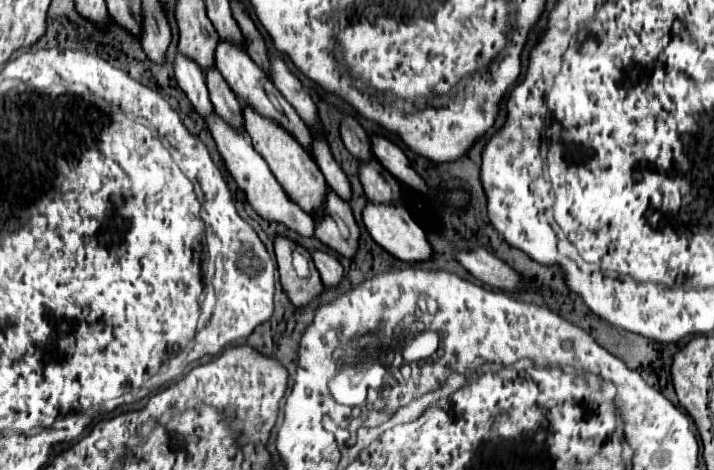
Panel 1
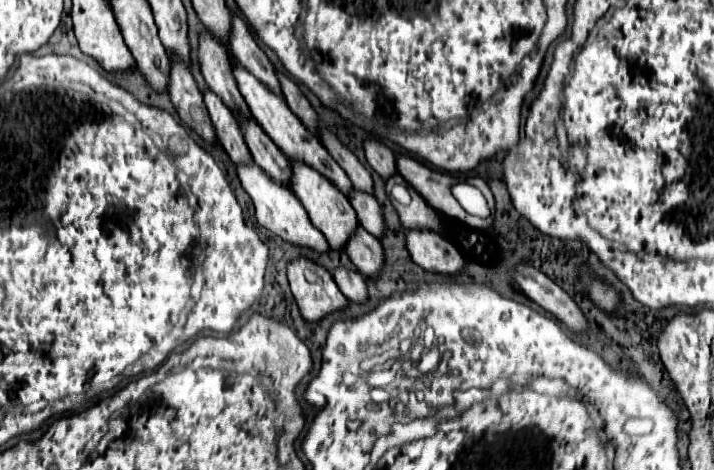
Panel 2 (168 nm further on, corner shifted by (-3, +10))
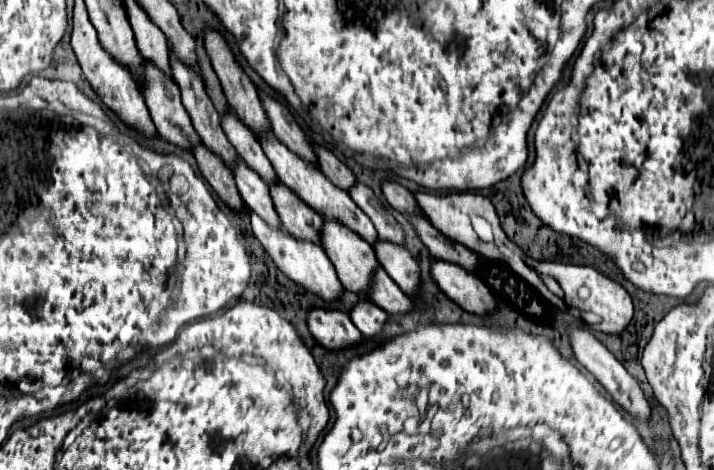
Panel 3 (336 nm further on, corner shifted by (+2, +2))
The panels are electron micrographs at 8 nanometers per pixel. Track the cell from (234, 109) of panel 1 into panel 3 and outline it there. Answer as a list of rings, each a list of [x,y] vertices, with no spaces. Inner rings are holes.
[[[274,184],[270,192],[272,192],[272,200],[274,200],[274,206],[282,220],[284,230],[296,240],[308,240],[320,246],[322,244],[320,232],[324,224],[320,214],[314,212],[300,198],[296,198],[296,194],[290,192],[284,184]]]

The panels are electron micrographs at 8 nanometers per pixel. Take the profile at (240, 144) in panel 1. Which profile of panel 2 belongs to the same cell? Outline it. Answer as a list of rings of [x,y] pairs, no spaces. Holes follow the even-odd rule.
[[[251,160],[249,164],[247,162],[237,164],[237,174],[239,174],[241,186],[245,188],[245,192],[251,196],[251,200],[255,204],[255,218],[263,228],[271,230],[273,234],[281,236],[283,240],[299,244],[299,246],[309,246],[317,252],[329,250],[329,244],[327,244],[323,232],[313,228],[303,204],[297,200],[297,196],[293,196],[293,192],[287,186],[283,186],[281,182],[273,180],[267,172],[263,172],[255,160]]]

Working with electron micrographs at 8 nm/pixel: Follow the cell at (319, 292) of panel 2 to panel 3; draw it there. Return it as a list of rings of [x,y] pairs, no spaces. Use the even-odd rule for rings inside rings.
[[[312,308],[308,314],[308,328],[314,338],[328,350],[344,350],[364,342],[350,316],[340,310]]]

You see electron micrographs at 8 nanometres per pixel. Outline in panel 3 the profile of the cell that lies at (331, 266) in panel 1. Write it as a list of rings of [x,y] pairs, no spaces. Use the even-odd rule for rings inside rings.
[[[360,300],[350,314],[354,326],[364,334],[364,338],[374,338],[384,330],[384,324],[388,322],[388,314],[378,308],[374,302]]]

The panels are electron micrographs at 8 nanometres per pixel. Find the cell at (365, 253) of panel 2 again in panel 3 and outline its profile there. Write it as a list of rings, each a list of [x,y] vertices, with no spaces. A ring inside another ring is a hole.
[[[378,268],[376,270],[376,276],[374,276],[374,282],[372,282],[372,290],[368,294],[368,298],[384,308],[388,314],[398,314],[398,316],[404,316],[404,312],[412,312],[414,308],[414,302],[412,298],[408,298],[396,284],[394,280],[384,272],[384,268]]]

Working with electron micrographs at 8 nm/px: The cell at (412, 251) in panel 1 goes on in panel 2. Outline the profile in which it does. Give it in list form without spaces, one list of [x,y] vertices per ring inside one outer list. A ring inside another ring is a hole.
[[[407,228],[405,240],[413,262],[429,272],[455,274],[465,266],[461,252],[445,236],[435,234],[433,230]]]

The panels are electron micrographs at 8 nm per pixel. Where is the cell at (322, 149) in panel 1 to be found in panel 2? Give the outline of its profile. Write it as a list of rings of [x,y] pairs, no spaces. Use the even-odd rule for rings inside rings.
[[[351,188],[347,198],[349,198],[351,206],[355,208],[357,218],[363,224],[363,228],[367,232],[373,232],[373,236],[381,238],[383,236],[383,216],[381,216],[381,208],[379,208],[377,200],[371,194],[361,192],[357,188]]]

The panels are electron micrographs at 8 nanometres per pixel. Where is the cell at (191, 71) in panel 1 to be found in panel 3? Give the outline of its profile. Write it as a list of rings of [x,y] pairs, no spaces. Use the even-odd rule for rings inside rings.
[[[240,160],[236,162],[234,170],[232,170],[240,196],[244,198],[244,202],[248,204],[248,208],[252,212],[256,212],[270,228],[280,230],[280,218],[276,216],[276,208],[270,196],[270,188],[260,180],[260,176],[256,176],[256,172],[248,172],[246,164],[240,164]]]

